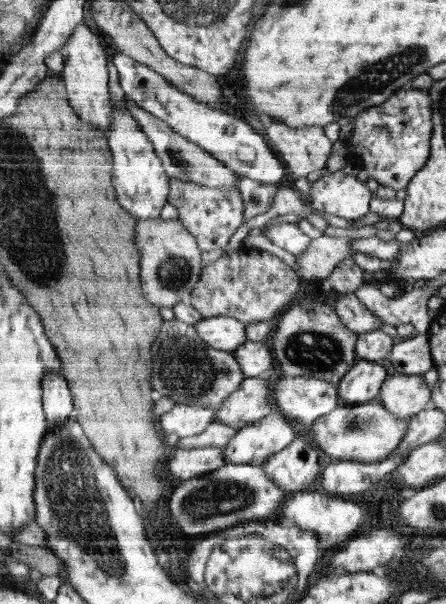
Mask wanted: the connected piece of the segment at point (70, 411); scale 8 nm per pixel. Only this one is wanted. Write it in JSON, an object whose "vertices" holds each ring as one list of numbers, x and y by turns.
{"vertices":[[47,372,43,383,44,412,48,425,55,428,75,414,71,391,67,389,67,381,57,372]]}

